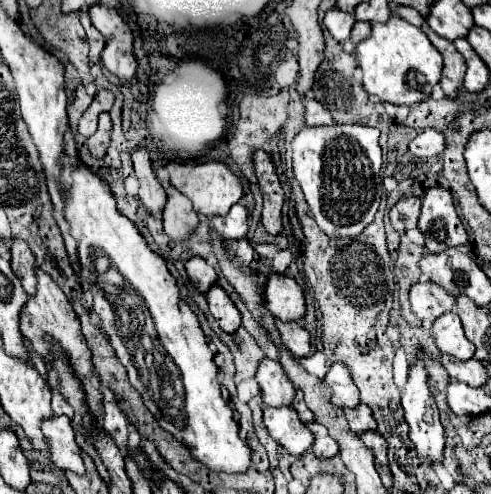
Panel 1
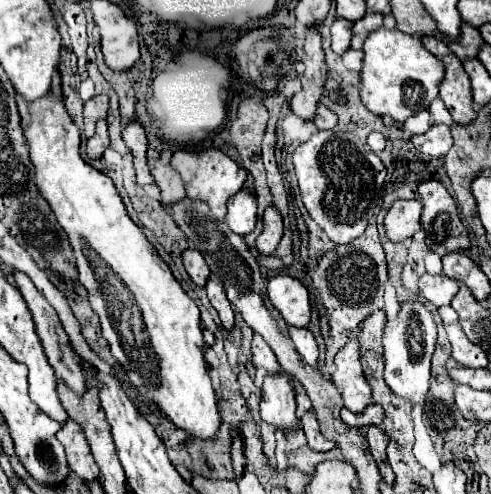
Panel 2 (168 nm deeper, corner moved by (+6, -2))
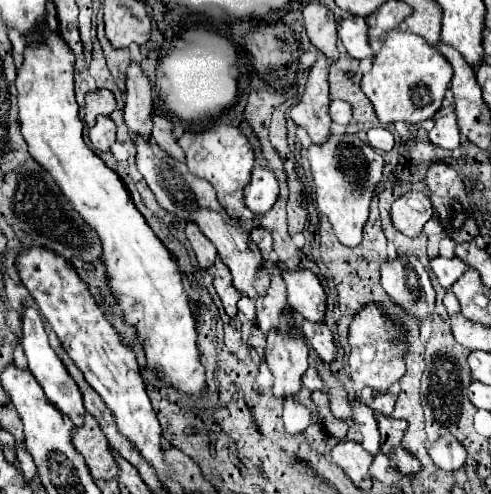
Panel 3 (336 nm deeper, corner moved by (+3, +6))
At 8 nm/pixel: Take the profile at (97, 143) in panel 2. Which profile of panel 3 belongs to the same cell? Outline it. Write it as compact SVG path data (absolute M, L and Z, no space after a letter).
M100 116L96 126L90 128L90 142L96 150L110 150L110 146L114 144L116 140L116 128L114 128L114 122L110 116Z

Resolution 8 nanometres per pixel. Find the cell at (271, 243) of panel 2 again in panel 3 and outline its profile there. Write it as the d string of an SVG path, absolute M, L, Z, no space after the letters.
M254 230L254 232L250 234L250 238L252 238L252 242L260 248L264 260L268 260L268 254L272 252L272 234L270 234L268 230Z

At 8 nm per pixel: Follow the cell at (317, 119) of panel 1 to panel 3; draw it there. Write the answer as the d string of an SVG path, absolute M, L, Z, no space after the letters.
M332 100L330 102L330 118L336 124L348 124L352 118L352 108L344 100Z

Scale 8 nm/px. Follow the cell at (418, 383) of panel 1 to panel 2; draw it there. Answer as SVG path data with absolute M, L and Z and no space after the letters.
M417 298L401 302L399 314L393 320L385 322L383 348L385 348L385 382L401 398L407 398L413 406L425 404L429 392L429 366L437 340L437 324L431 312Z

